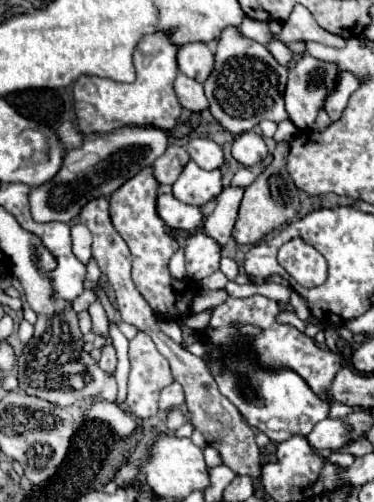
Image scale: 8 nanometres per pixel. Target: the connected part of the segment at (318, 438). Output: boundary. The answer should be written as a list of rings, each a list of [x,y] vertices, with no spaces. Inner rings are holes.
[[[339,417],[339,419],[323,419],[319,421],[313,431],[307,435],[311,447],[315,449],[329,449],[335,451],[339,447],[343,447],[345,443],[353,441],[353,433],[347,429],[347,417]]]

